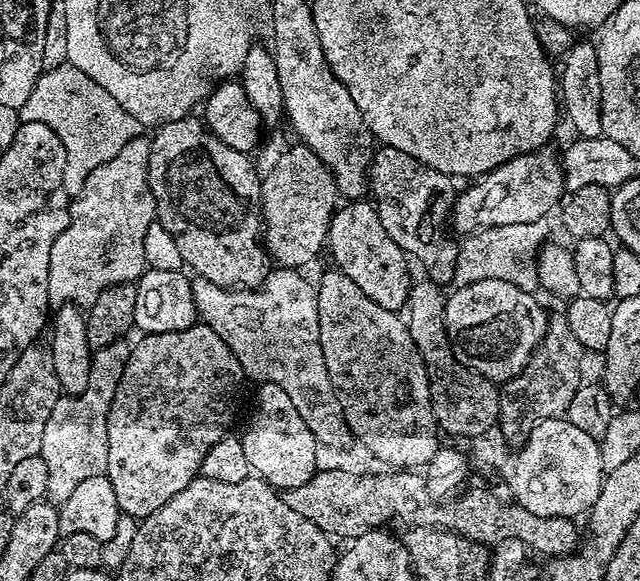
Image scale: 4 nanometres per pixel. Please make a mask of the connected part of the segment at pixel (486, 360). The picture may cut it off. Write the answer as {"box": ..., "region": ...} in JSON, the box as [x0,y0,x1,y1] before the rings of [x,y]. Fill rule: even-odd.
{"box":[442,278,548,382],"region":[[[489,278],[472,284],[460,284],[454,289],[456,292],[446,297],[442,305],[443,328],[442,335],[447,337],[453,354],[467,368],[472,368],[486,380],[502,382],[512,380],[517,374],[525,370],[535,348],[547,333],[548,313],[543,313],[543,308],[534,299],[532,293],[523,292],[513,282],[501,282],[497,278]]]}

